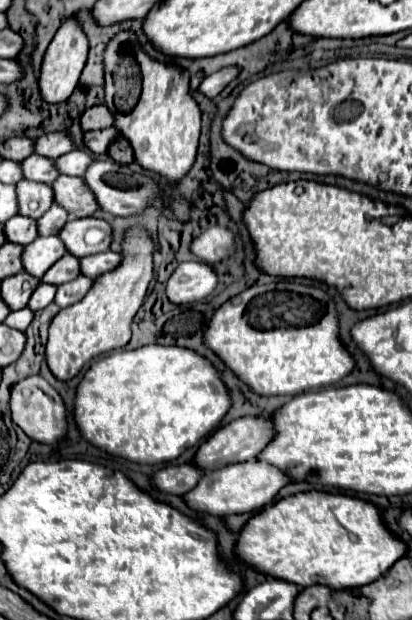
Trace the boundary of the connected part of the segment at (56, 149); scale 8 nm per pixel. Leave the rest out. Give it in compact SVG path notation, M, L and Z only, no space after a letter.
M63 130L63 132L49 132L49 134L41 136L37 140L37 150L35 152L41 154L41 156L59 158L59 156L71 152L71 150L75 150L75 142L73 142L71 134Z

